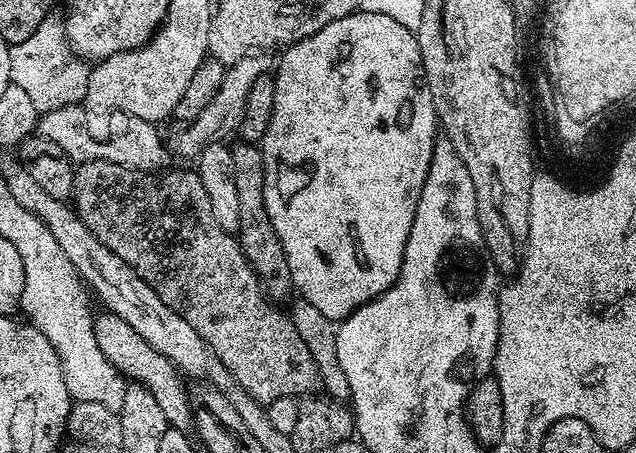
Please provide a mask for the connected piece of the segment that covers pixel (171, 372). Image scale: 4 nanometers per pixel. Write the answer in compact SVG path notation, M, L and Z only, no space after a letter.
M103 314L94 321L93 331L96 336L96 343L99 344L100 351L107 356L107 360L117 371L130 381L140 382L142 386L156 396L159 408L163 411L163 416L168 420L172 429L190 431L195 424L195 410L189 404L189 394L178 374L178 367L169 358L153 348L143 336L137 332L125 320L114 314Z

